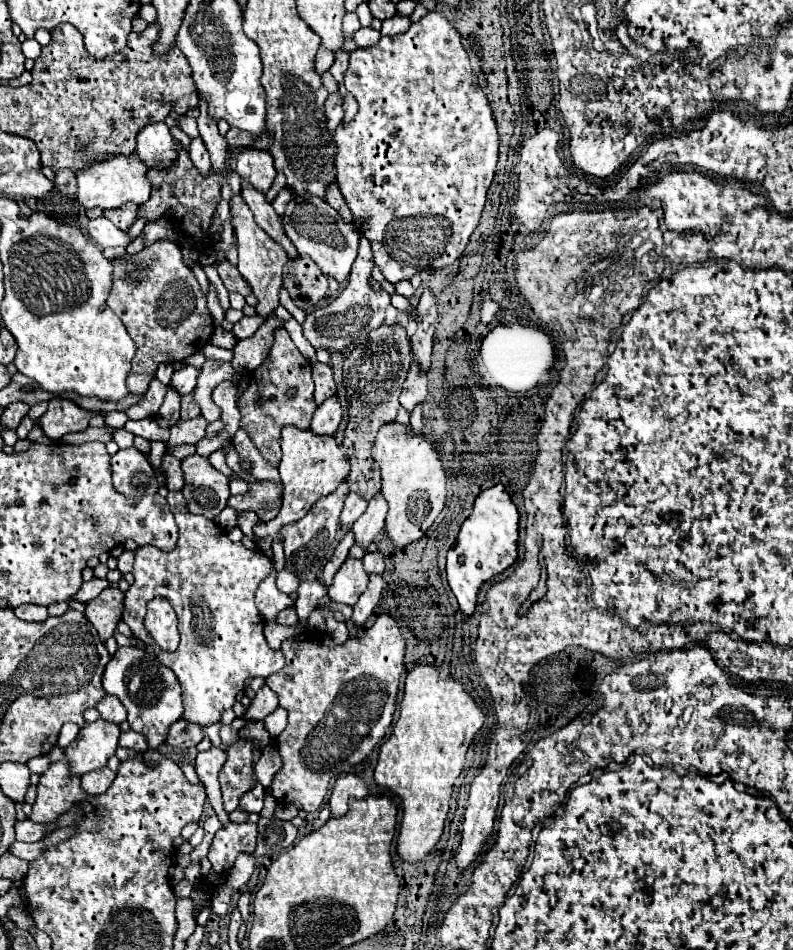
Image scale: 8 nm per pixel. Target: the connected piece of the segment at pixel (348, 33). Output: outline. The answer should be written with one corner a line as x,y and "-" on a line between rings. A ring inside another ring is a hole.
347,12
343,18
342,31
344,34
343,46
351,52
357,49
353,40
353,34
361,28
360,22
355,12

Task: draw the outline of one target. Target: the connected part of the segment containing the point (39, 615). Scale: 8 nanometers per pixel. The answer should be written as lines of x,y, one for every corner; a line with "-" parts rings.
34,604
16,606
14,614
24,622
44,622
48,618
48,610
44,606
34,606

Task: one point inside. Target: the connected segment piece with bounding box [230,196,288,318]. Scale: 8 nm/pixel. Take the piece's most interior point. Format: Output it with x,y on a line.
260,260

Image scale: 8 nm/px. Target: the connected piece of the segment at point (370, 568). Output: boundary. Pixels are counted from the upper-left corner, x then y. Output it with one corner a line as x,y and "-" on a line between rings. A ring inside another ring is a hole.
368,552
364,558
362,558
362,562
364,562
364,568
366,568
366,572
368,574
372,574
372,572
378,572
378,574
382,574
384,572
384,556
382,556
382,552

